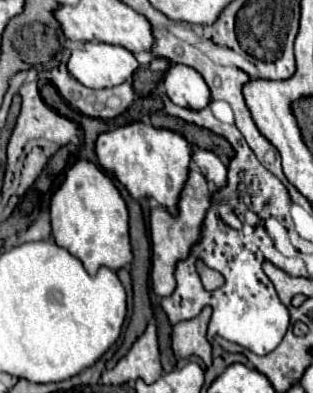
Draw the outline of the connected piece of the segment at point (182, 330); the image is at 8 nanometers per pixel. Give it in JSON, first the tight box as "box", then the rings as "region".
{"box":[172,307,212,367],"region":[[[204,307],[200,315],[188,321],[180,321],[172,327],[172,351],[178,359],[188,359],[192,355],[200,357],[206,367],[212,365],[212,349],[206,339],[206,327],[210,321],[212,309]]]}

